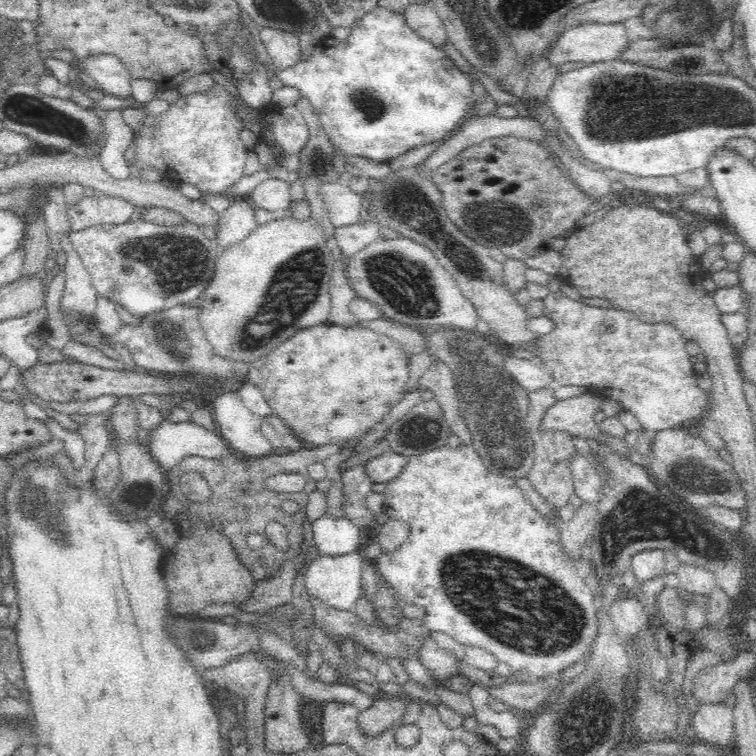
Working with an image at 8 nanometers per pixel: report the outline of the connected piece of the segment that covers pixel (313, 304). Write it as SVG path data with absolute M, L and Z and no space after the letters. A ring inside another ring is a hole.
M282 214L280 218L274 218L274 220L268 220L266 224L258 224L256 230L240 244L232 244L228 246L226 250L220 252L218 256L218 262L216 262L216 274L214 274L214 280L210 282L210 286L206 288L204 296L200 298L206 298L204 304L200 306L200 324L206 332L206 338L208 342L212 344L212 350L216 350L218 356L222 358L230 358L234 362L252 362L254 358L260 358L260 356L266 356L270 352L270 348L276 348L276 344L282 344L282 340L290 338L298 328L312 328L316 324L322 324L322 322L328 322L330 318L330 306L332 306L332 296L330 296L330 280L332 280L332 274L334 274L334 238L328 238L328 234L324 234L324 228L318 224L318 220L314 218L306 218L306 220L298 220L294 218L292 214Z

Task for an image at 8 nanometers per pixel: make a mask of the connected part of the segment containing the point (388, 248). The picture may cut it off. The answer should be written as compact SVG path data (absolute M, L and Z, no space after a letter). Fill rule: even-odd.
M408 238L376 240L346 260L348 284L358 298L366 298L382 308L386 320L402 324L424 324L428 328L460 328L478 332L478 312L474 304L462 296L458 282L444 270L434 254L420 242Z

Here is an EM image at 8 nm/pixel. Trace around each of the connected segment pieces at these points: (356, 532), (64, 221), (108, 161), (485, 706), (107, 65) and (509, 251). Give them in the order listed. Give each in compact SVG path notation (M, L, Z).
M324 514L314 522L314 540L322 556L344 556L360 552L364 544L364 530L348 516L336 518L332 514Z
M50 188L46 190L46 204L44 204L44 216L50 236L50 248L56 252L62 250L62 238L64 234L72 232L72 220L68 216L68 204L62 188Z
M106 112L102 114L102 124L108 130L108 144L100 152L100 160L104 170L114 178L128 178L130 166L126 162L126 150L132 144L134 130L124 124L122 112Z
M472 686L474 692L474 702L476 702L476 712L478 712L478 724L496 724L500 728L500 736L504 738L522 738L522 730L520 730L520 720L522 720L522 712L518 712L516 708L506 708L504 712L494 712L490 706L490 698L494 698L494 694L490 692L490 688L486 686Z
M96 54L96 56L88 56L80 64L82 64L82 72L94 78L98 90L118 98L132 98L134 76L128 72L128 68L120 62L118 56Z
M494 136L460 150L454 158L442 164L436 174L432 174L432 184L440 192L440 204L448 220L458 226L460 232L480 246L490 250L496 248L508 258L518 260L546 252L546 248L550 248L550 244L556 242L564 230L576 230L582 214L594 204L594 200L586 192L580 192L580 186L576 186L558 166L546 146L516 136Z

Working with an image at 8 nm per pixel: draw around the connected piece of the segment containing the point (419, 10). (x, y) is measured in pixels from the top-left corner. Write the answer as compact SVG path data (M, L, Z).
M412 2L404 16L406 16L406 22L410 24L410 28L416 30L418 36L430 40L436 48L444 50L446 44L450 44L448 30L434 6L424 4L424 2Z

